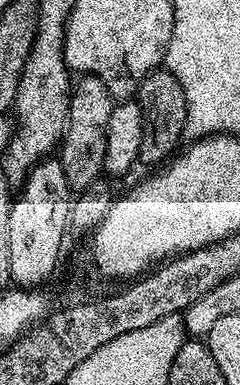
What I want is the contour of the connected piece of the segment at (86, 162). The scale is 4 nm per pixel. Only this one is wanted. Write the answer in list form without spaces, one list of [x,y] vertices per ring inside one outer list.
[[[84,75],[75,80],[72,100],[68,106],[68,124],[58,148],[58,158],[66,173],[66,181],[73,192],[85,191],[95,179],[105,174],[106,129],[114,100],[106,85],[96,75]]]

